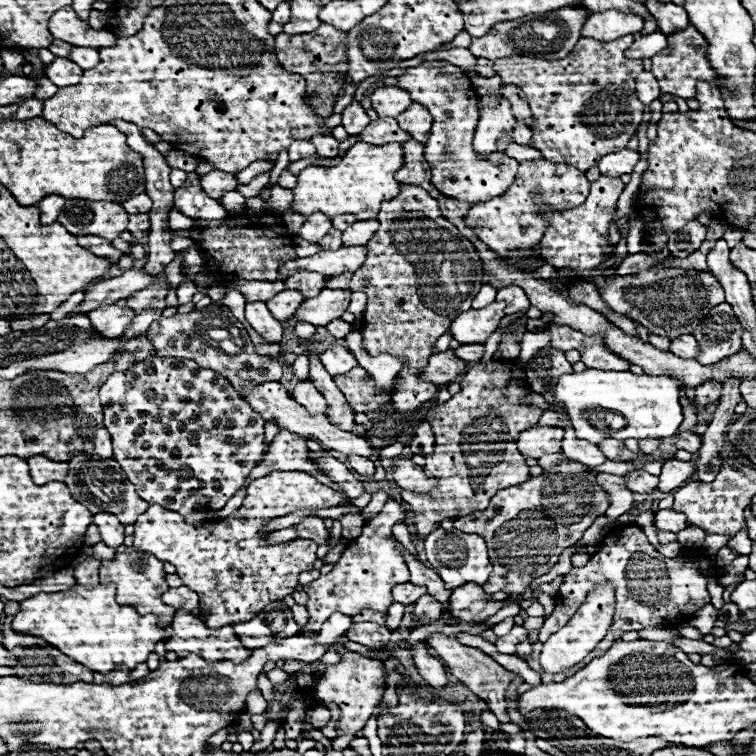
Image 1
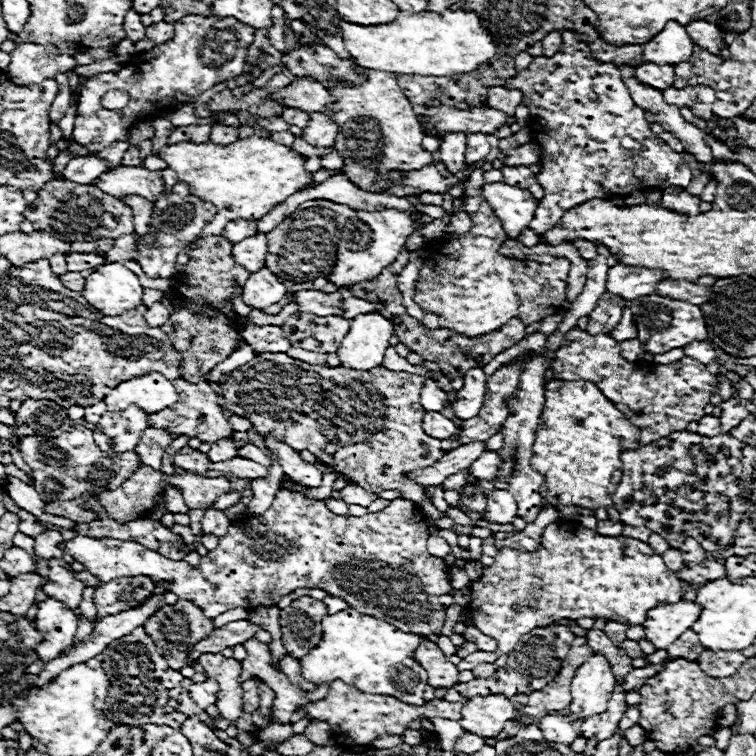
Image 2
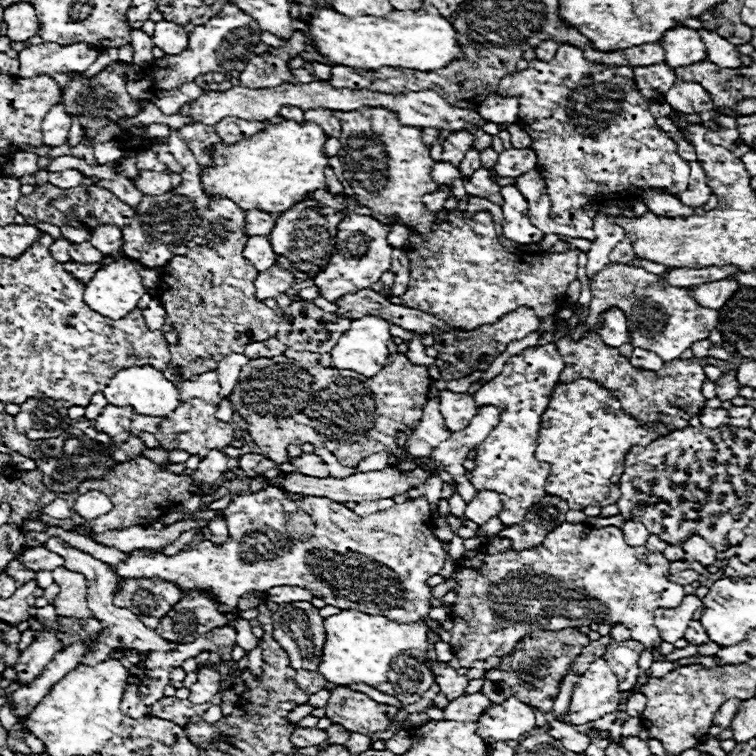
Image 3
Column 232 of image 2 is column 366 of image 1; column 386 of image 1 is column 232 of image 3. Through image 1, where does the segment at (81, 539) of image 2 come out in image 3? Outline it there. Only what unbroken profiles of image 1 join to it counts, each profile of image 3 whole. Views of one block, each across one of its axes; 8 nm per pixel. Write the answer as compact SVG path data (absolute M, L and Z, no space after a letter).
M266 488L258 492L242 492L230 502L230 506L224 510L224 516L230 530L230 540L222 546L214 546L212 542L204 540L204 546L182 550L176 556L144 556L134 550L126 562L120 562L112 568L124 578L162 578L180 586L182 590L212 588L220 596L220 602L216 604L224 614L232 612L232 608L238 604L238 598L246 592L266 592L274 586L300 586L340 610L386 614L386 618L394 622L420 622L422 618L428 618L428 600L432 600L426 580L438 574L448 560L448 552L432 532L432 512L424 496L394 504L388 510L368 516L356 516L346 506L330 502L328 498L306 496L292 502L278 488Z

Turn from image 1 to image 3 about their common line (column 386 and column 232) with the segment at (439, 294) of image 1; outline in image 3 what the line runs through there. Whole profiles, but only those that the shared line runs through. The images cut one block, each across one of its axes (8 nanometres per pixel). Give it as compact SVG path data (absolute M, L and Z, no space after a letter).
M210 196L208 210L218 218L230 220L234 228L200 228L186 244L188 254L172 258L160 270L156 296L166 308L166 322L160 328L170 344L172 360L164 370L170 382L188 380L208 370L216 370L218 362L228 354L242 352L250 342L262 342L276 336L278 322L292 303L286 294L277 298L277 307L269 308L258 302L254 278L258 270L242 256L246 246L246 212L228 198L214 200Z

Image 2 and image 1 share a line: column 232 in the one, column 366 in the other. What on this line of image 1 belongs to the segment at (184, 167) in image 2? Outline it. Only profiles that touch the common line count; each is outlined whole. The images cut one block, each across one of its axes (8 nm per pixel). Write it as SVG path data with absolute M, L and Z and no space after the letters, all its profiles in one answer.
M356 142L342 162L332 168L322 166L308 166L298 174L298 186L294 192L292 210L310 216L316 210L324 212L328 218L334 218L338 214L354 214L356 220L368 220L374 218L380 210L382 202L388 202L388 198L396 198L400 194L400 184L394 178L394 174L404 164L404 148L402 144L390 142L384 146L374 146L366 142Z

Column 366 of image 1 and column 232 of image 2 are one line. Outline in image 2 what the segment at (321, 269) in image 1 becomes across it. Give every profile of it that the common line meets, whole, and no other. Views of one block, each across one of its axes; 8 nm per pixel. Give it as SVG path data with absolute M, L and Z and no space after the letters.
M256 234L256 236L250 236L238 244L234 244L234 250L232 250L232 256L238 264L242 264L248 272L254 272L254 270L260 270L264 266L264 260L266 260L266 254L268 254L268 240L266 240L266 234Z

